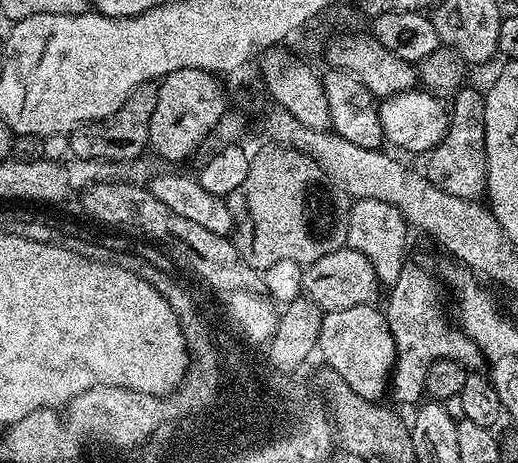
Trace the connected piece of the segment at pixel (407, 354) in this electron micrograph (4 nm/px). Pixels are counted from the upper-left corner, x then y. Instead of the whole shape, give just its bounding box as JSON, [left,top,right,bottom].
[386,263,485,406]

